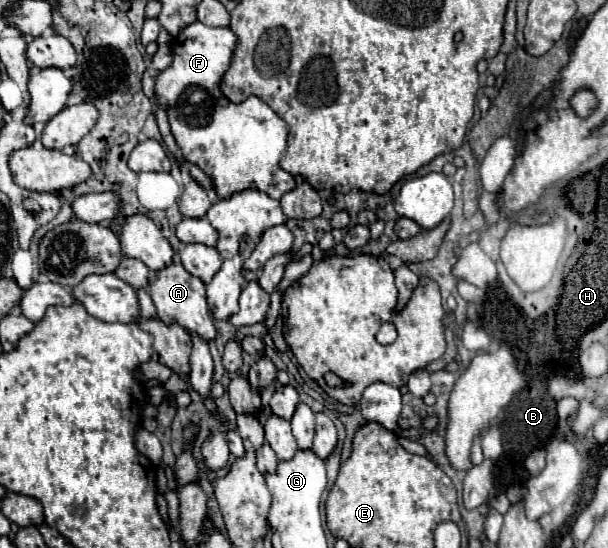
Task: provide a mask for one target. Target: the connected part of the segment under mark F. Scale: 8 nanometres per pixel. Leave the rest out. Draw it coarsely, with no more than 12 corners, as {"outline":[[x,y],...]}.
{"outline":[[194,21],[156,79],[184,159],[220,199],[296,187],[288,125],[224,99],[234,31]]}

